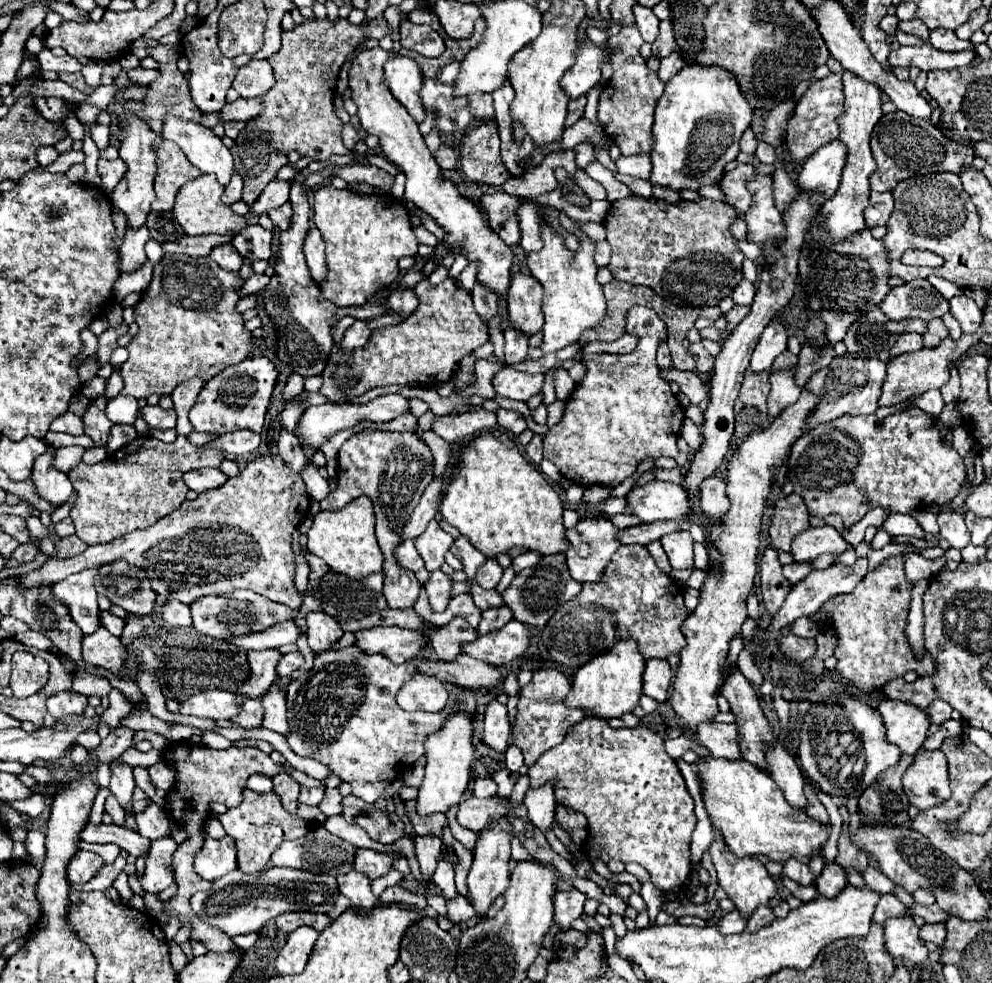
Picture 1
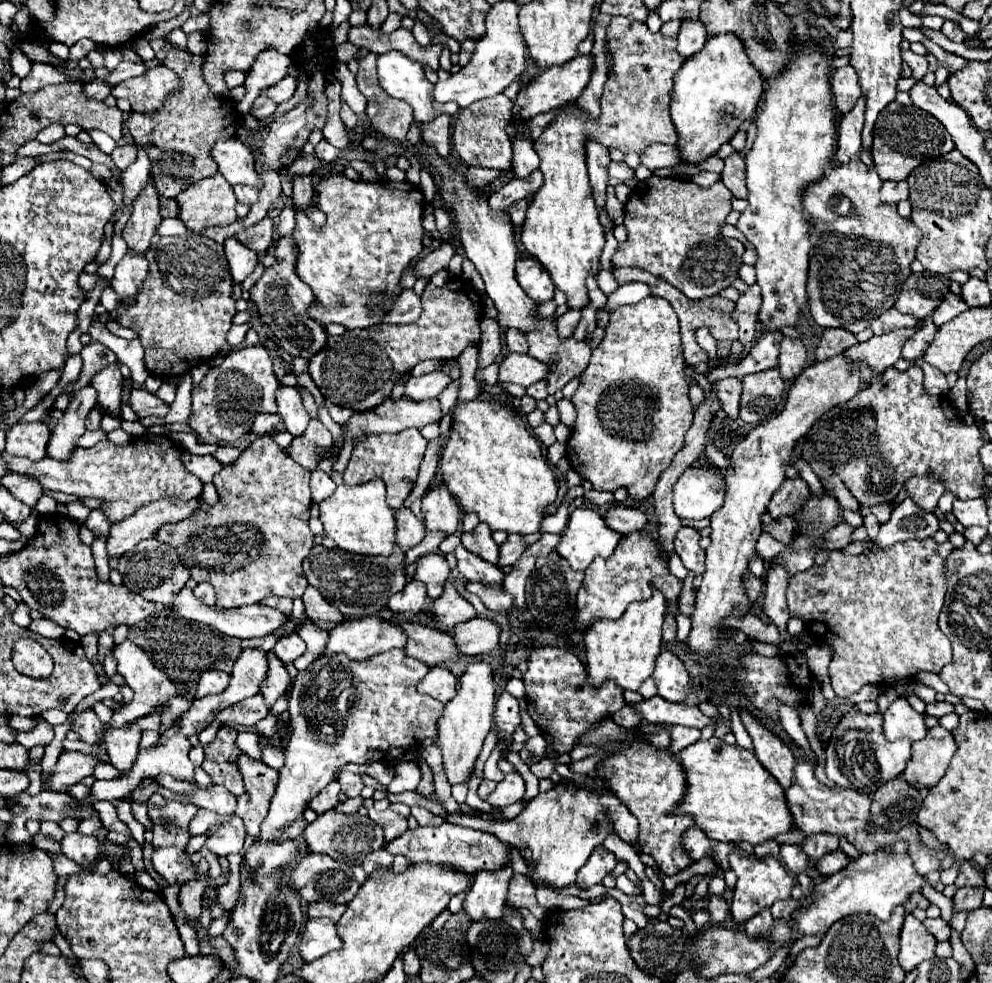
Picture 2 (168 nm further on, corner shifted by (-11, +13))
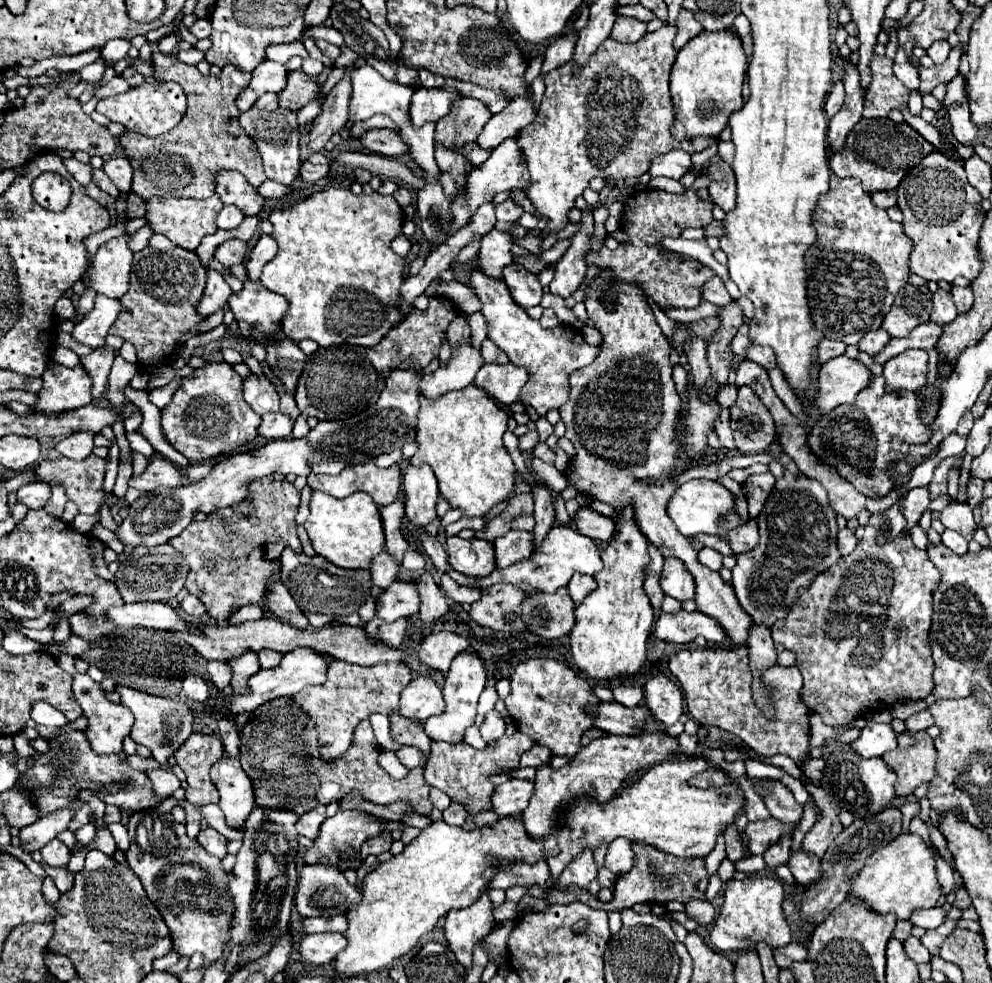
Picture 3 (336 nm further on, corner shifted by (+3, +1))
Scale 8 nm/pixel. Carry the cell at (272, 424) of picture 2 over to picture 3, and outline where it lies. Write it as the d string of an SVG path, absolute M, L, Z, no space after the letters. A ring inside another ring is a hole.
M282 412L266 414L266 416L262 416L262 424L258 428L258 436L266 438L266 440L290 438L292 436L292 426L294 426L294 420L290 420Z

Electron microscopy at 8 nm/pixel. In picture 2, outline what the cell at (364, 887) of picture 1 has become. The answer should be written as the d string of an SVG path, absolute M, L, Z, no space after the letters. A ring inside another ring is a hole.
M380 848L376 852L370 852L366 856L366 860L362 862L362 868L366 870L366 874L372 874L378 866L384 866L384 868L390 868L392 866L392 854L386 852L384 848Z

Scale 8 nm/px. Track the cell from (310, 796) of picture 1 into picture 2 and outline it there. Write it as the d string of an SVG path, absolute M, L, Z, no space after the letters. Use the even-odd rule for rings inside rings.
M330 782L330 784L310 802L310 808L320 816L320 814L332 810L332 808L338 804L338 794L340 794L340 784L338 784L338 782Z

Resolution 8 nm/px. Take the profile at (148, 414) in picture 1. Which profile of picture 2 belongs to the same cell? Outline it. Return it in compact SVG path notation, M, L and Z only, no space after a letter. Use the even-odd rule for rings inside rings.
M132 388L130 396L128 396L128 406L136 412L138 418L146 418L146 416L166 416L170 406L164 404L160 398L156 398L154 394L150 394L148 390L142 388Z

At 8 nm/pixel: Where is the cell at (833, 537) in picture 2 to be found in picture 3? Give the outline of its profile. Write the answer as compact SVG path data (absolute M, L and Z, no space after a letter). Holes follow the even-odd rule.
M840 530L840 534L838 534L838 550L840 550L840 554L844 556L844 554L850 554L852 550L856 548L856 538L854 538L854 534L850 532L850 530Z

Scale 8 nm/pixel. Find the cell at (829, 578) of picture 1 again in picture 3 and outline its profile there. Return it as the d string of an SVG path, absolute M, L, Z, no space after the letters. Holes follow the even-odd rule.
M914 488L908 494L904 494L904 498L900 498L900 512L906 518L906 534L910 534L910 530L918 524L928 504L930 504L930 498L926 488Z

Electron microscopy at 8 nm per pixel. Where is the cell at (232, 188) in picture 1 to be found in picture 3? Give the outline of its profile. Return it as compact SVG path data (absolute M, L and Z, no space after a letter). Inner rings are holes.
M224 206L222 212L218 214L218 228L224 228L224 230L230 230L230 228L236 228L240 222L244 220L244 212L240 212L236 206Z

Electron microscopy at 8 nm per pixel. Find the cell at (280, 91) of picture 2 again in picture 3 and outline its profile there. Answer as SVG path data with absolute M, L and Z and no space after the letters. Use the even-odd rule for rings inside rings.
M288 72L288 82L286 88L278 94L278 104L282 108L290 110L300 110L304 108L310 100L316 100L320 94L318 80L314 76L300 72Z

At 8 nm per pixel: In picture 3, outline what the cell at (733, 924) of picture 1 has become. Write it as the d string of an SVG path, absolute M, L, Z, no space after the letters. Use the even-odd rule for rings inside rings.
M690 900L686 902L686 916L696 920L702 928L714 922L714 906L708 900Z

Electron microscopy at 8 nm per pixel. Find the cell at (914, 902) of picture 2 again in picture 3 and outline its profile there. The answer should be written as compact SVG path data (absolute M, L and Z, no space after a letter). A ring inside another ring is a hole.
M934 906L928 910L914 910L910 916L910 922L922 928L938 928L944 922L944 916L946 912L940 906Z

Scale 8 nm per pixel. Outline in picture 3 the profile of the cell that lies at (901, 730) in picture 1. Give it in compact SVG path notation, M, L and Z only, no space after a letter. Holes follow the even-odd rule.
M868 724L862 728L860 738L850 746L860 752L862 758L874 758L884 756L888 750L894 750L898 742L892 724Z

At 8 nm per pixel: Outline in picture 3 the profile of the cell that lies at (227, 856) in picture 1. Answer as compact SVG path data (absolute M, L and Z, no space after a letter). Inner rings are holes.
M212 828L200 830L200 834L198 834L198 844L200 844L208 854L212 854L212 856L216 856L216 858L224 858L224 856L228 854L228 852L226 852L228 840L226 840L222 834L218 834L216 830L212 830Z

